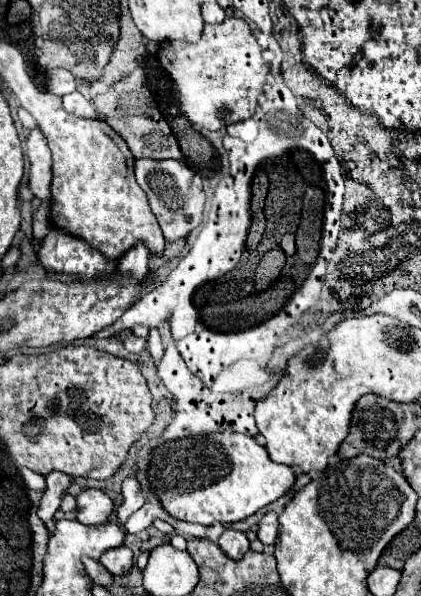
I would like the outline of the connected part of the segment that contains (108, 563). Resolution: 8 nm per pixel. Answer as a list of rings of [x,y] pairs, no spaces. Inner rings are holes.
[[[119,546],[113,550],[107,550],[101,556],[101,564],[113,574],[113,576],[127,576],[133,568],[133,552],[127,546]]]

